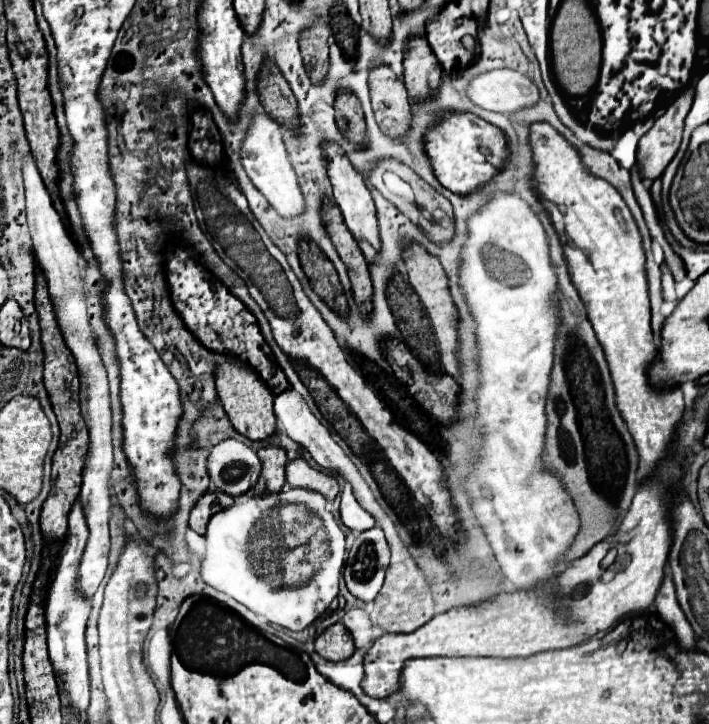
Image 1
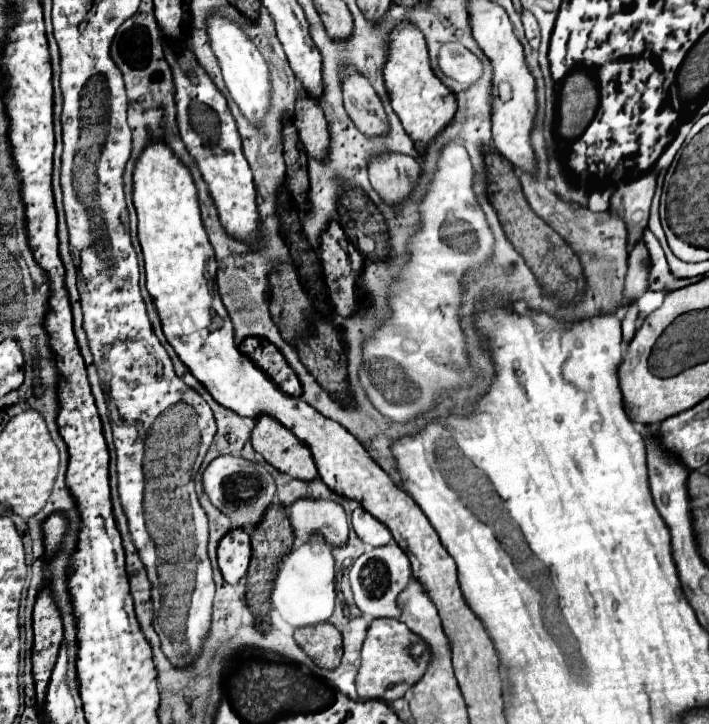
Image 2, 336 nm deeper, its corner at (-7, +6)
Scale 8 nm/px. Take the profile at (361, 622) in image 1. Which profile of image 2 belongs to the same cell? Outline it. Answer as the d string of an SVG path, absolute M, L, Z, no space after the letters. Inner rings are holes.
M354 618L346 624L346 628L342 630L342 638L344 638L344 660L354 664L360 658L360 650L364 644L368 632L368 620L366 618Z

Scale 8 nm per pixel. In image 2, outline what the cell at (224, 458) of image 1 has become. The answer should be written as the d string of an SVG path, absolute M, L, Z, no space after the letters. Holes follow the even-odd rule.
M218 456L214 458L208 468L202 474L202 486L208 494L210 502L230 518L234 528L244 528L252 532L256 524L262 522L266 510L270 504L274 504L276 498L276 482L270 476L270 472L250 460L244 460L242 456Z

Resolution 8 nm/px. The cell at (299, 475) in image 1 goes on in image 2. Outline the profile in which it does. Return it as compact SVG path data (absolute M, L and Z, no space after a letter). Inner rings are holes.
M300 498L288 508L288 518L294 528L294 536L306 542L312 534L322 534L330 546L346 546L348 520L344 510L336 502Z

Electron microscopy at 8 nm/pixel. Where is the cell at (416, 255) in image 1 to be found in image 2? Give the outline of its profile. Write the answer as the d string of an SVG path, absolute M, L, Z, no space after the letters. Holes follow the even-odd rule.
M378 154L368 158L368 176L384 202L400 204L414 188L418 162L406 154Z

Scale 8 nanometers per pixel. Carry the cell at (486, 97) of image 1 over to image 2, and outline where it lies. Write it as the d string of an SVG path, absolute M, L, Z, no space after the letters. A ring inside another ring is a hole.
M450 42L440 48L438 66L448 78L460 84L470 84L482 76L482 62L458 42Z

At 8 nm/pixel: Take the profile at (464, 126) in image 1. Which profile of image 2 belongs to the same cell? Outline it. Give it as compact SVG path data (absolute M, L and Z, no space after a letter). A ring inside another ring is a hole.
M400 22L392 30L392 38L388 34L384 84L394 112L402 120L406 132L414 136L418 146L426 146L426 142L430 142L434 134L440 134L440 130L450 124L450 118L454 118L456 98L430 70L424 34L412 22Z

